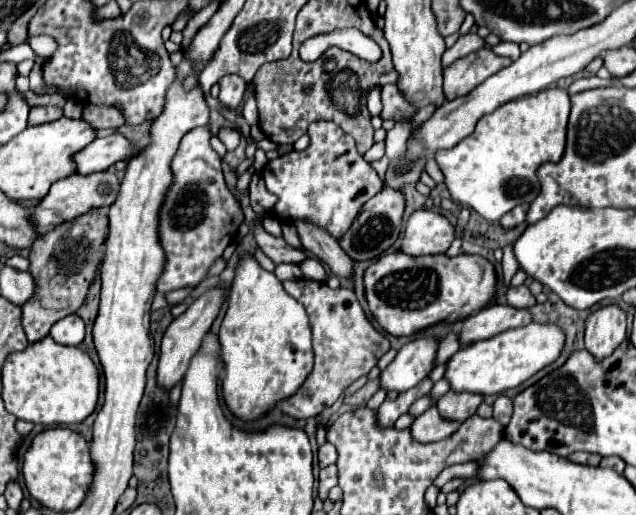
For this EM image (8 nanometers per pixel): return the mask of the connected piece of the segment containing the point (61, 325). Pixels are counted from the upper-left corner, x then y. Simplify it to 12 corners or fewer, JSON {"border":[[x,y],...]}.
{"border":[[67,315],[51,327],[59,345],[79,345],[85,323],[79,315]]}

